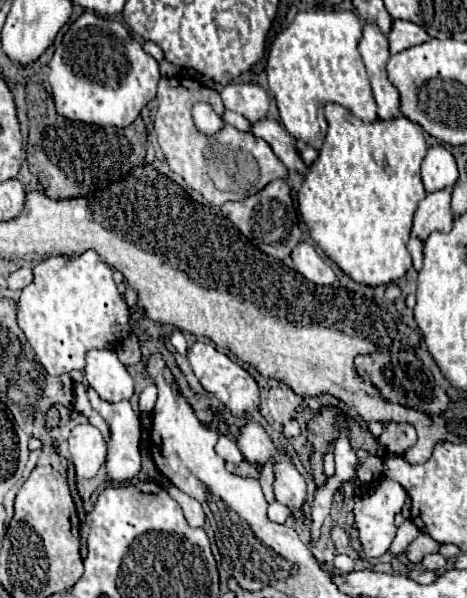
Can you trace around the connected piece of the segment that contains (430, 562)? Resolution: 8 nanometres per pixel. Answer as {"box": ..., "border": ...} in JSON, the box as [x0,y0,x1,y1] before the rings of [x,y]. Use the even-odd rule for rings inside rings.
{"box":[422,554,446,570],"border":[[[430,554],[422,560],[422,564],[428,568],[428,570],[442,570],[446,566],[446,558],[440,556],[440,554]]]}

